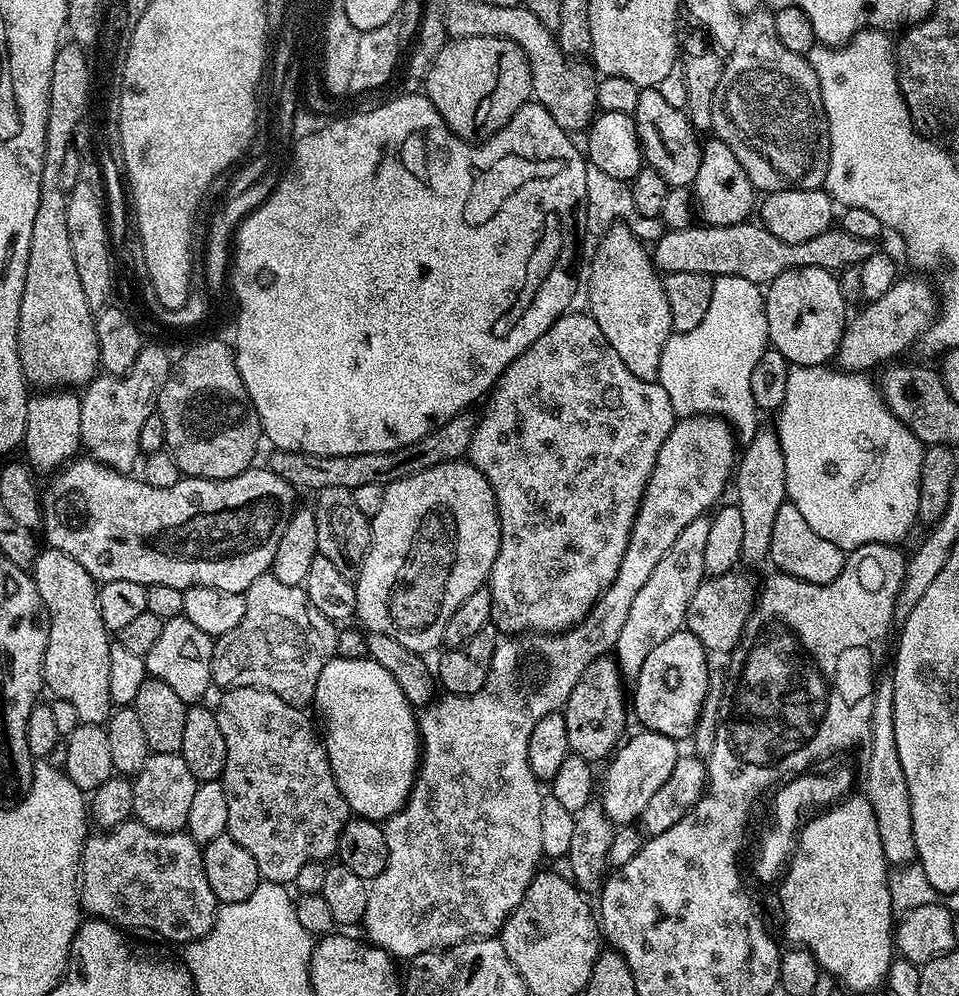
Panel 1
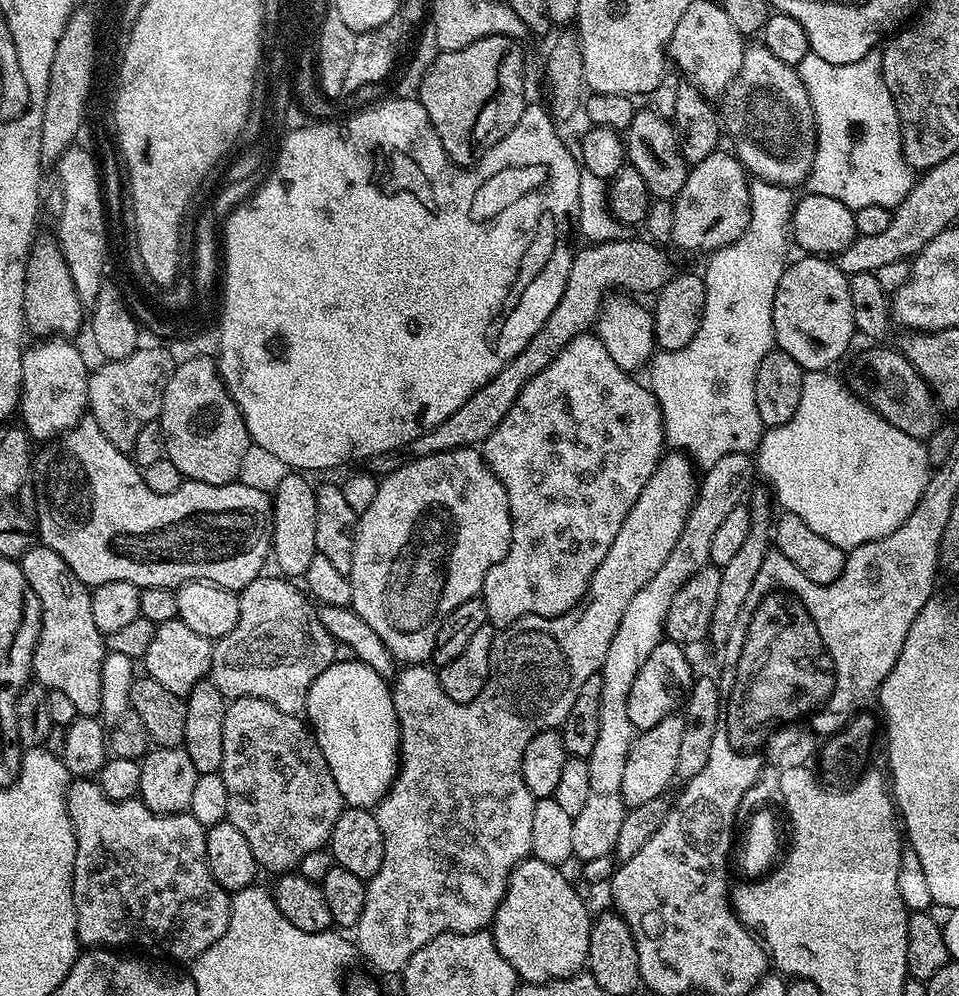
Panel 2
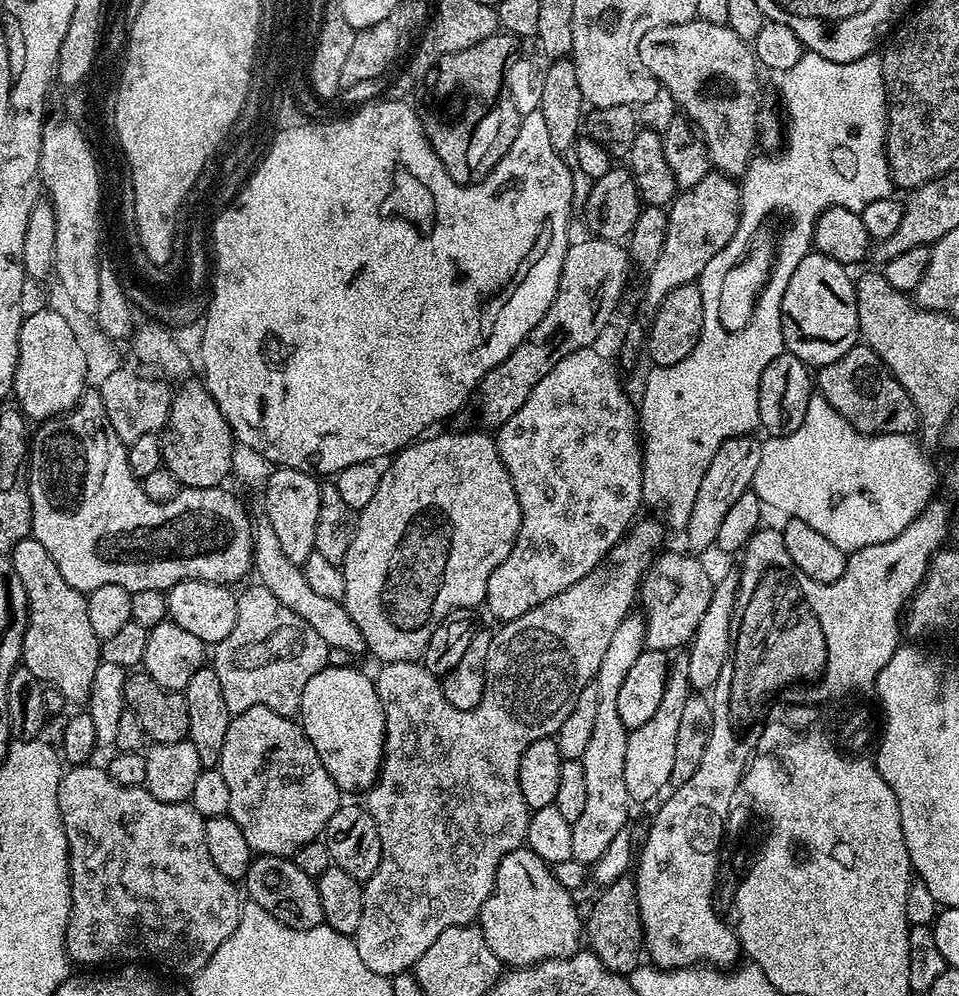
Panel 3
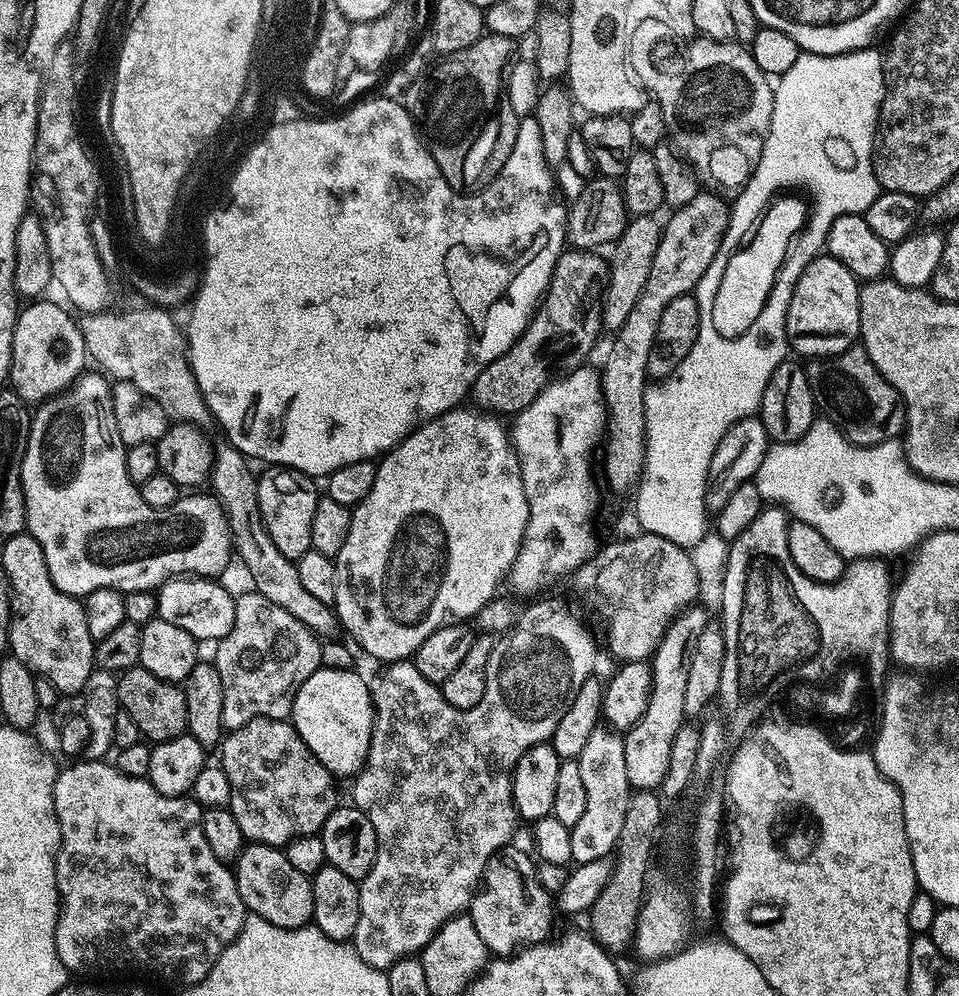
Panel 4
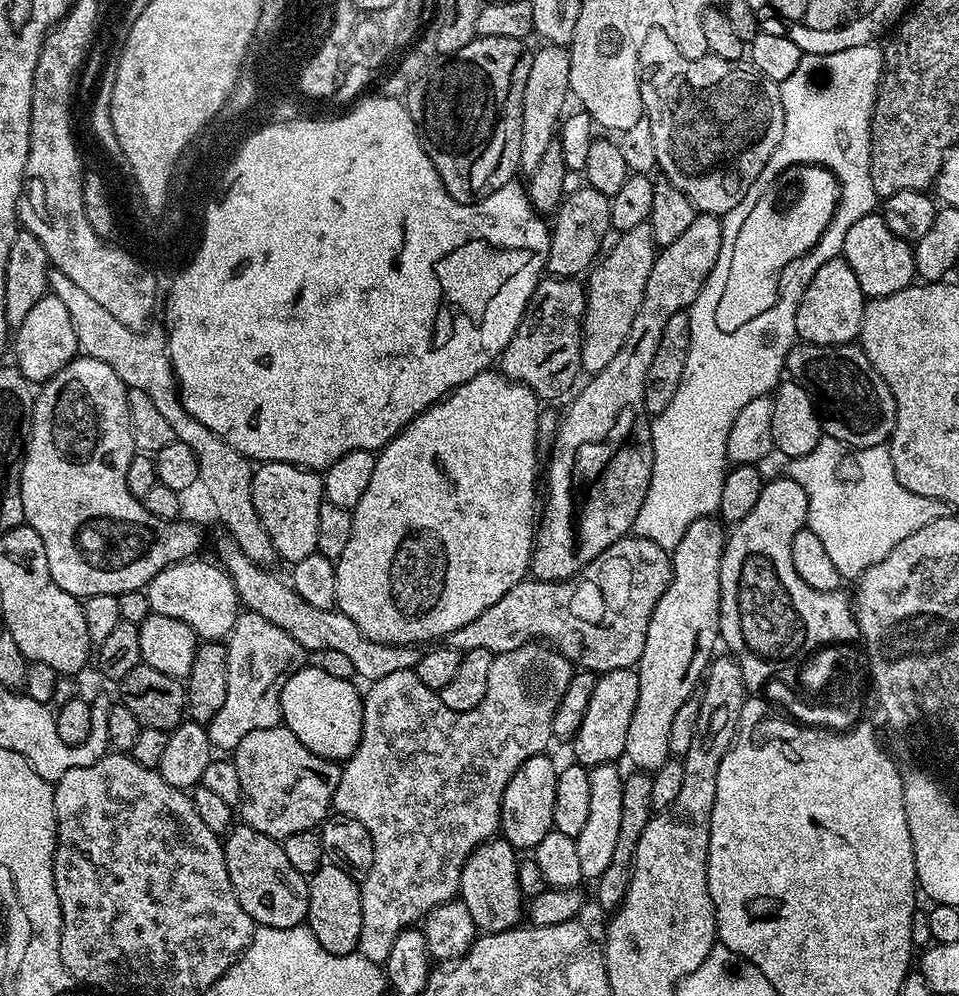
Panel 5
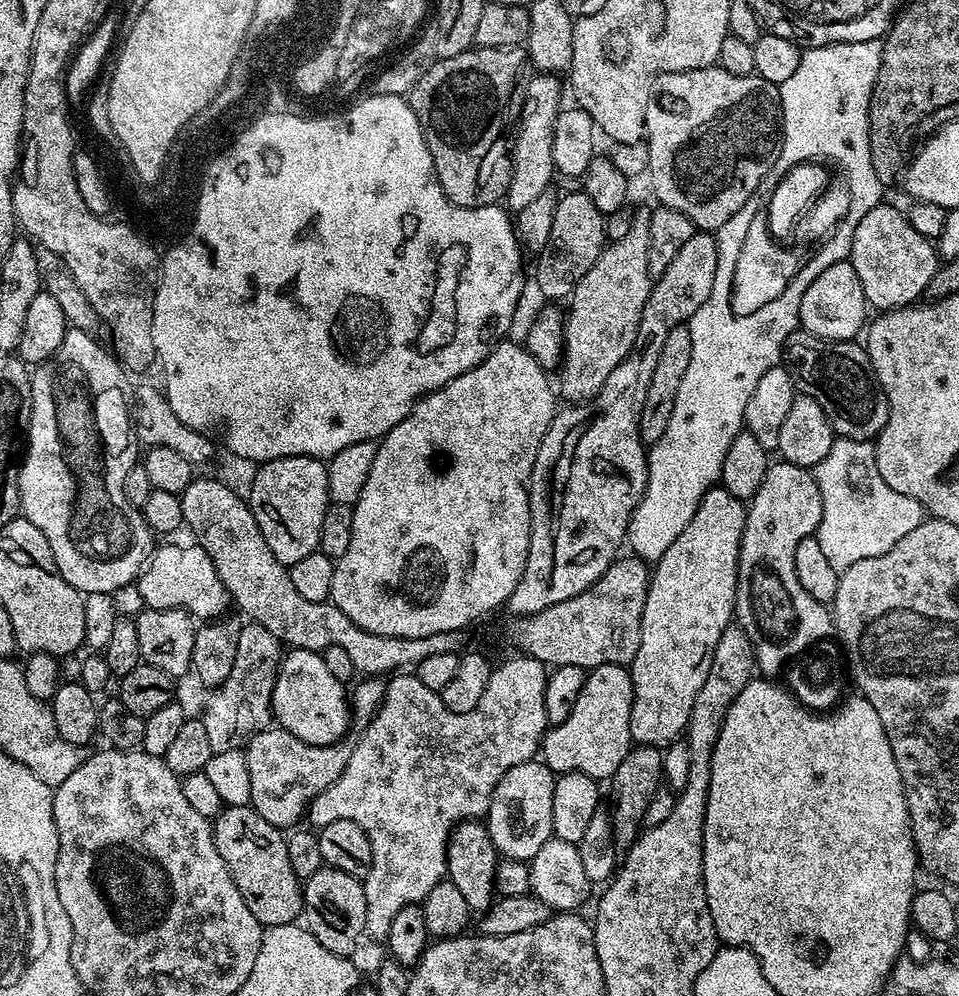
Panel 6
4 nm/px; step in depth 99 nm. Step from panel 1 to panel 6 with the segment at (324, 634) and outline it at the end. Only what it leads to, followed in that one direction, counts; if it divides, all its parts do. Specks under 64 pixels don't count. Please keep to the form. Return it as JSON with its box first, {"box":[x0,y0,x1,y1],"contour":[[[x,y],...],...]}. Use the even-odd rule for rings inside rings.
{"box":[202,622,282,752],"contour":[[[251,622],[245,623],[238,634],[238,655],[230,669],[230,678],[211,693],[202,719],[213,752],[244,748],[255,732],[266,730],[273,723],[272,695],[280,669],[282,645],[270,630]]]}

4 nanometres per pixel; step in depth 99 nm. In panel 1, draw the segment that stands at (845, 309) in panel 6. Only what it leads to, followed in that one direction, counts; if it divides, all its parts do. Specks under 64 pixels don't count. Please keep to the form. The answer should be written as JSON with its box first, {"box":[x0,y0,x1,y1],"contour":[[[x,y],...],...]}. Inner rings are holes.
{"box":[764,268,846,366],"contour":[[[791,268],[786,274],[778,274],[771,284],[767,285],[764,298],[766,322],[768,323],[768,343],[777,348],[792,366],[824,366],[828,359],[835,357],[840,350],[840,339],[844,337],[846,301],[840,289],[839,279],[833,273],[821,268]]]}

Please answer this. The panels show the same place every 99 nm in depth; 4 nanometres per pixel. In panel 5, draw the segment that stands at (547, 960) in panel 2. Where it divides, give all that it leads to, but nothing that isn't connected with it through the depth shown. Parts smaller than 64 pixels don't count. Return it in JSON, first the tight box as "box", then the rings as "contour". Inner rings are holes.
{"box":[458,838,526,933],"contour":[[[493,838],[480,844],[468,855],[462,866],[458,898],[470,910],[481,933],[505,932],[521,923],[526,912],[526,897],[520,891],[517,849],[509,840]],[[521,916],[521,920],[520,920]]]}

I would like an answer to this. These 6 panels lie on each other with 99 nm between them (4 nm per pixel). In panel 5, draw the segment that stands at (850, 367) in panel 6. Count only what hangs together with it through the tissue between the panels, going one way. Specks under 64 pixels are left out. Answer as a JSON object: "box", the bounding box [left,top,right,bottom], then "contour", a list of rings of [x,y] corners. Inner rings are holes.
{"box":[786,343,896,448],"contour":[[[859,343],[792,345],[786,372],[810,394],[820,417],[823,435],[841,440],[849,448],[878,448],[891,437],[896,403],[890,386],[874,370]]]}

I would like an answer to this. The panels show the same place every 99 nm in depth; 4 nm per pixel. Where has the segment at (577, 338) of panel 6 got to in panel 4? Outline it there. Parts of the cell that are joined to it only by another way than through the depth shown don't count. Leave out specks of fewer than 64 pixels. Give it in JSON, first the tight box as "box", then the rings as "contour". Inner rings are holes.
{"box":[600,215,662,330],"contour":[[[655,215],[631,217],[620,237],[614,242],[600,310],[605,329],[615,330],[622,326],[622,322],[626,322],[630,310],[634,310],[634,302],[638,302],[646,286],[646,278],[650,278],[650,266],[654,266],[654,254],[658,254],[658,242],[662,231],[661,221],[658,222],[656,219]]]}

